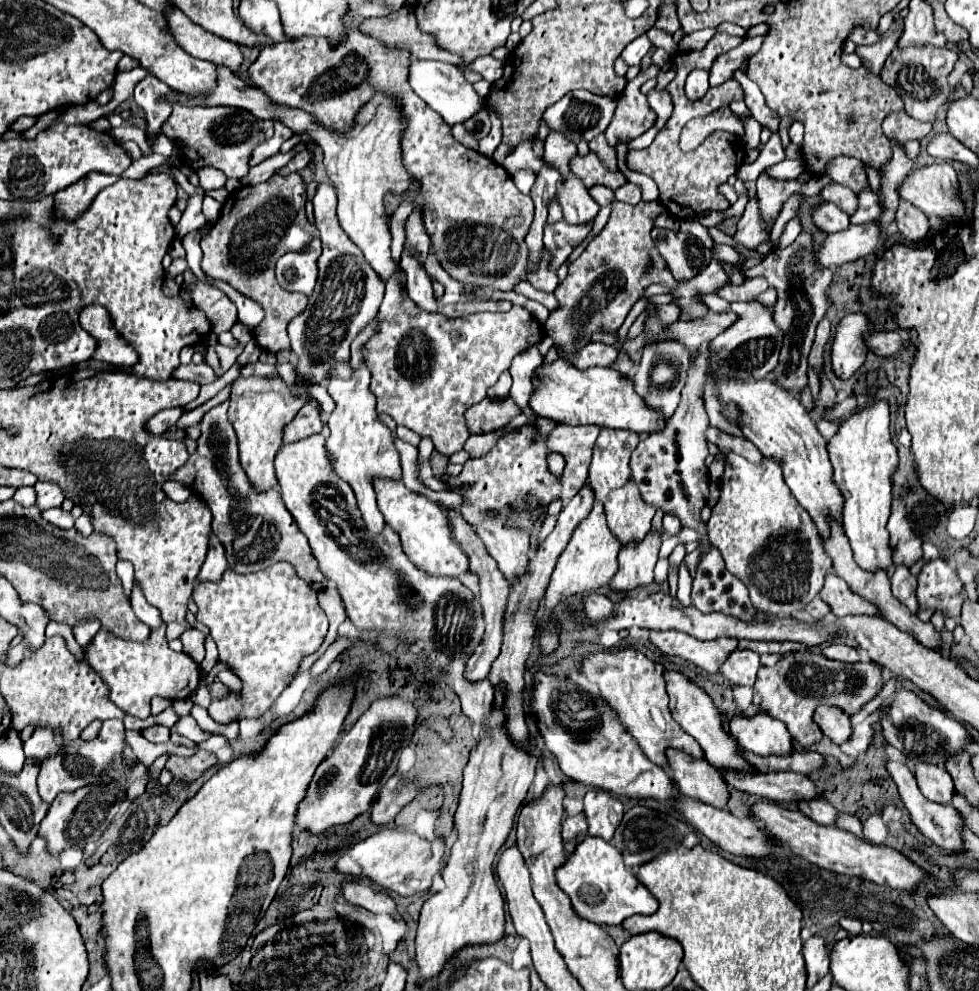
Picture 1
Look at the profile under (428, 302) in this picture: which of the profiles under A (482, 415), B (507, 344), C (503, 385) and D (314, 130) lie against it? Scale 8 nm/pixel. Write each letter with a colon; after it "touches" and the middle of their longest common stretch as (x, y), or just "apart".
A: apart
B: touches (417, 305)
C: apart
D: touches (405, 275)

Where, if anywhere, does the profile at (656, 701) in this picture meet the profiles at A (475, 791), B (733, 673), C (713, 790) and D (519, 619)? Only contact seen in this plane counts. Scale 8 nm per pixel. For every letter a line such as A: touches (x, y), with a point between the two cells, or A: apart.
A: apart
B: apart
C: touches (683, 751)
D: apart

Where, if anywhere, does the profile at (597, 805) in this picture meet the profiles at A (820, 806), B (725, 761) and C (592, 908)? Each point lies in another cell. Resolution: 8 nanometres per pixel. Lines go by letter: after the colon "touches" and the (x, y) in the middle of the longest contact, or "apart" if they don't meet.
A: apart
B: apart
C: touches (599, 836)

